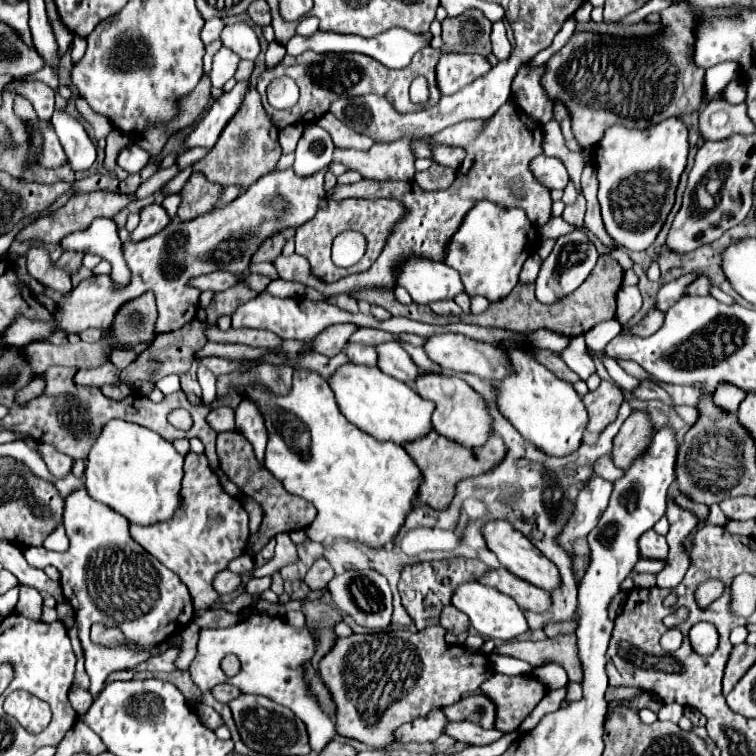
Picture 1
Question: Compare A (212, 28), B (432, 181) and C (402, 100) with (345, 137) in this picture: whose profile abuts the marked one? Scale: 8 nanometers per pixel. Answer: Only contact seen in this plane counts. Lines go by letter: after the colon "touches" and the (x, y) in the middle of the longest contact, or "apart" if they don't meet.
A: apart
B: apart
C: touches (321, 115)

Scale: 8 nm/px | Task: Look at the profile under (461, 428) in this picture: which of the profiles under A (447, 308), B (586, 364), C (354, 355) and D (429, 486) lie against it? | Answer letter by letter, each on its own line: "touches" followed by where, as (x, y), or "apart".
A: apart
B: apart
C: apart
D: touches (458, 442)

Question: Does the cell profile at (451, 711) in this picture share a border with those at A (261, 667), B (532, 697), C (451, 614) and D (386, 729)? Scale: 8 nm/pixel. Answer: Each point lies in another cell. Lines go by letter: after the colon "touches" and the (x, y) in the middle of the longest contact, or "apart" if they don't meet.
A: apart
B: touches (492, 703)
C: apart
D: touches (460, 698)

